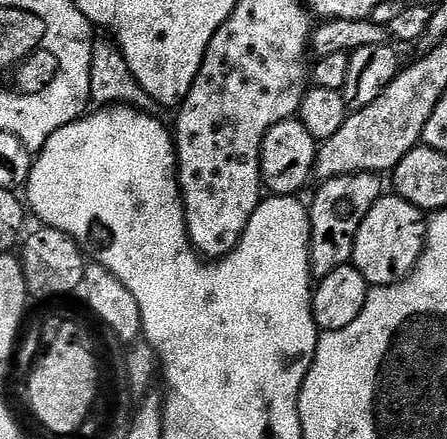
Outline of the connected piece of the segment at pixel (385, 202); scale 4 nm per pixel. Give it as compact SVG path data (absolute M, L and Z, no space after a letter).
M384 195L377 203L373 203L369 215L359 221L359 230L351 246L351 261L355 269L361 271L368 286L398 285L411 274L423 253L423 242L427 240L427 222L424 210L400 197Z

